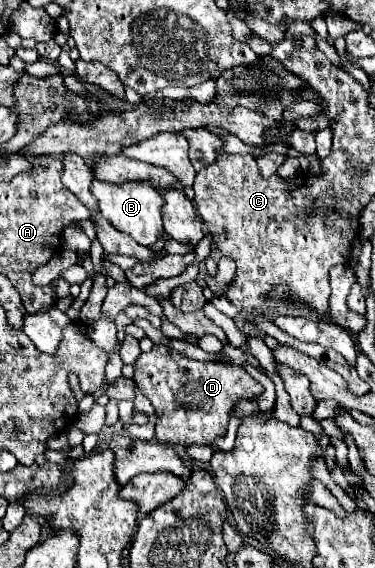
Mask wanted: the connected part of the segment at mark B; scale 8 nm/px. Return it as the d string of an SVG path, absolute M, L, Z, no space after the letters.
M93 179L91 193L99 201L101 215L117 231L133 237L137 243L153 245L165 233L165 229L163 229L163 215L161 215L163 195L153 185L149 185L149 183L121 183L121 185L113 185L113 183L105 183L105 181Z

